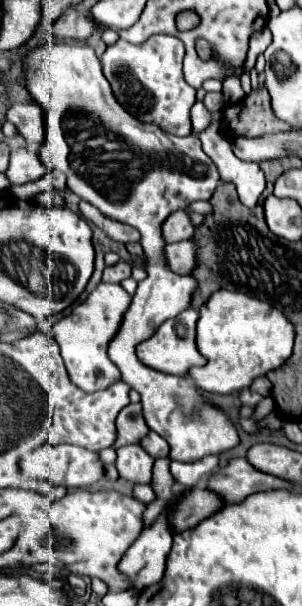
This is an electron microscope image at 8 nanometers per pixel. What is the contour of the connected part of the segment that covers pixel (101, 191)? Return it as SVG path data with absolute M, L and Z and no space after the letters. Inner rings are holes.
M55 41L29 51L23 57L23 85L45 111L47 139L41 145L41 157L47 165L63 171L67 175L67 187L95 205L105 217L127 223L141 233L149 277L139 283L123 325L109 345L109 357L119 367L123 381L139 391L149 429L169 443L169 459L173 461L193 463L235 447L239 443L237 429L229 413L211 395L195 387L189 375L177 377L155 371L135 355L135 345L149 339L163 321L185 311L199 287L195 277L171 273L167 267L161 225L173 211L213 195L220 181L215 163L203 153L201 141L195 135L177 137L165 133L159 125L141 123L131 117L115 99L101 71L101 61L85 41ZM93 129L95 163L89 163L85 159L91 159Z

